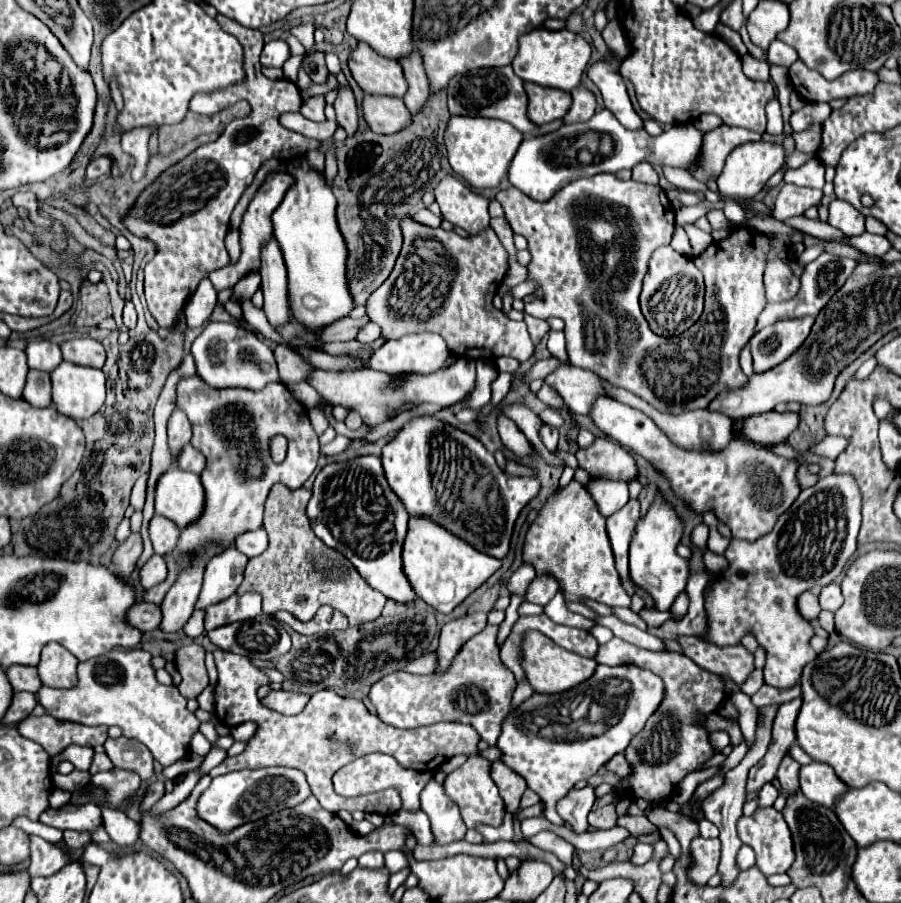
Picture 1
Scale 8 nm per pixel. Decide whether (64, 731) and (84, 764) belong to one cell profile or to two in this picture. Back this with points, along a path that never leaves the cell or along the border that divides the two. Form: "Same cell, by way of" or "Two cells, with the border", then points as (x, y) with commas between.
Two cells, with the border (51, 757), (61, 755), (62, 752), (64, 752), (64, 750), (67, 750), (70, 746), (73, 745), (87, 746), (93, 748)

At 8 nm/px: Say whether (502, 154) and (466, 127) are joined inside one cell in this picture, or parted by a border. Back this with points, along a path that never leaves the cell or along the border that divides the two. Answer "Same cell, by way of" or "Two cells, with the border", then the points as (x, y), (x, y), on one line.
Same cell, by way of (495, 141)

